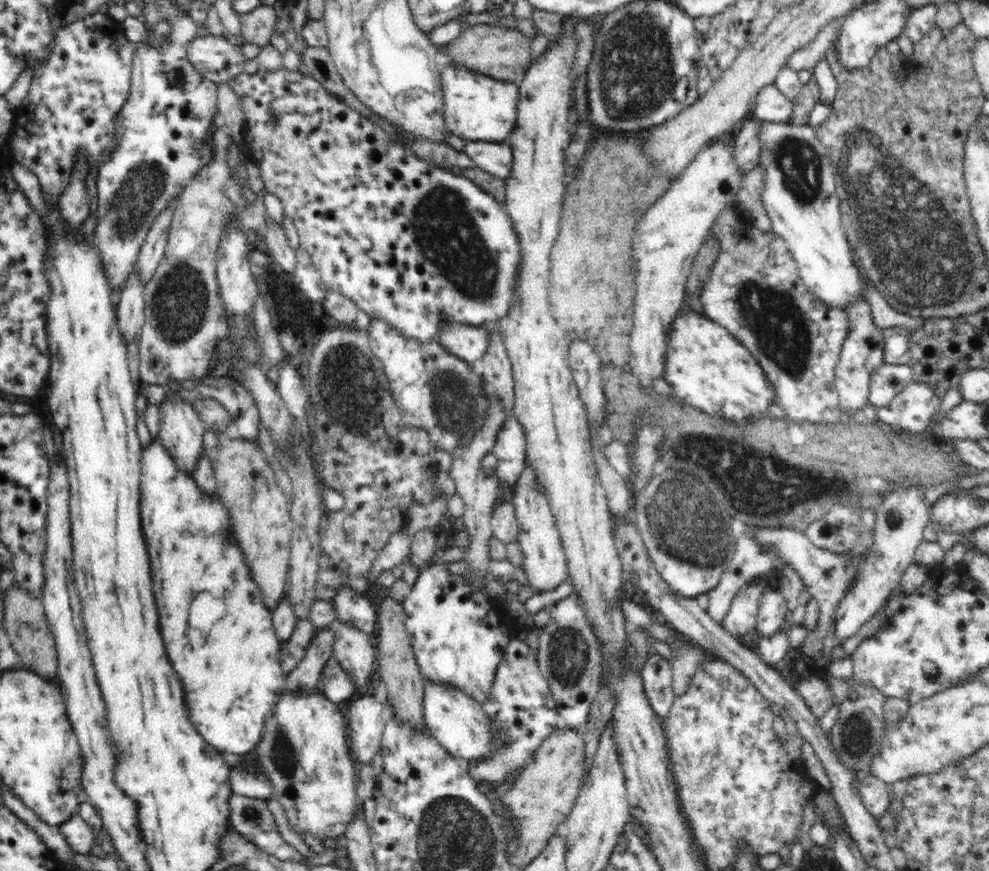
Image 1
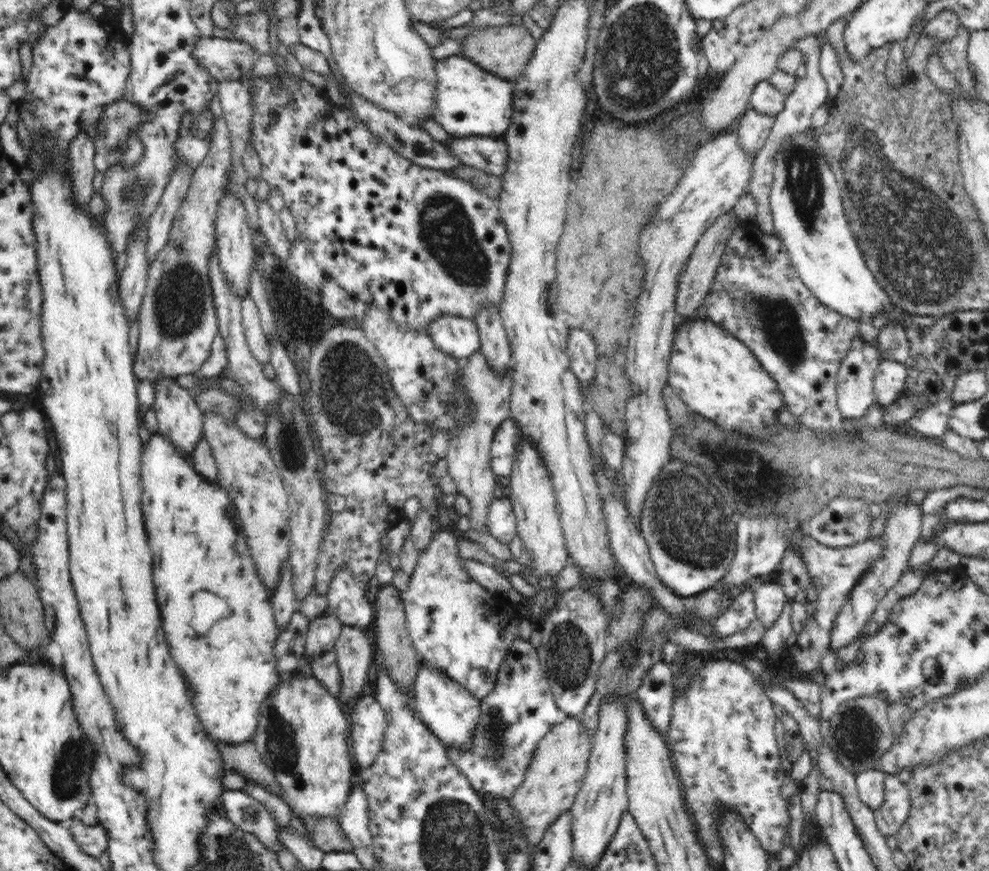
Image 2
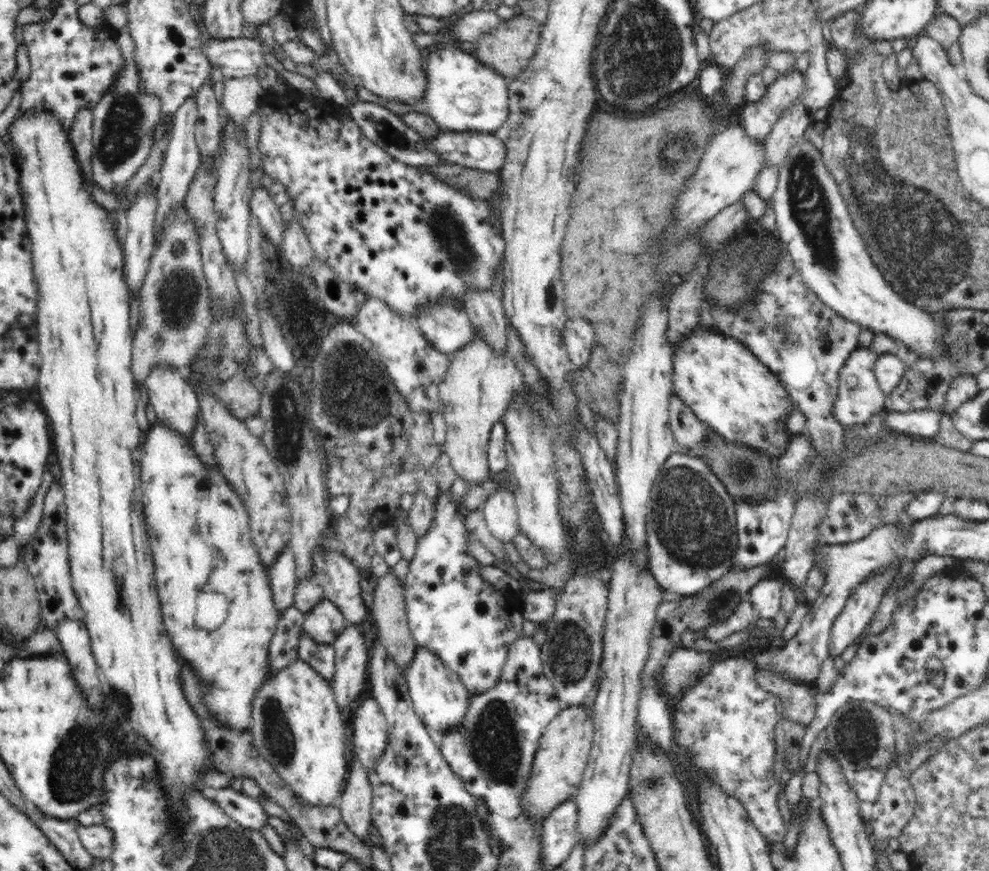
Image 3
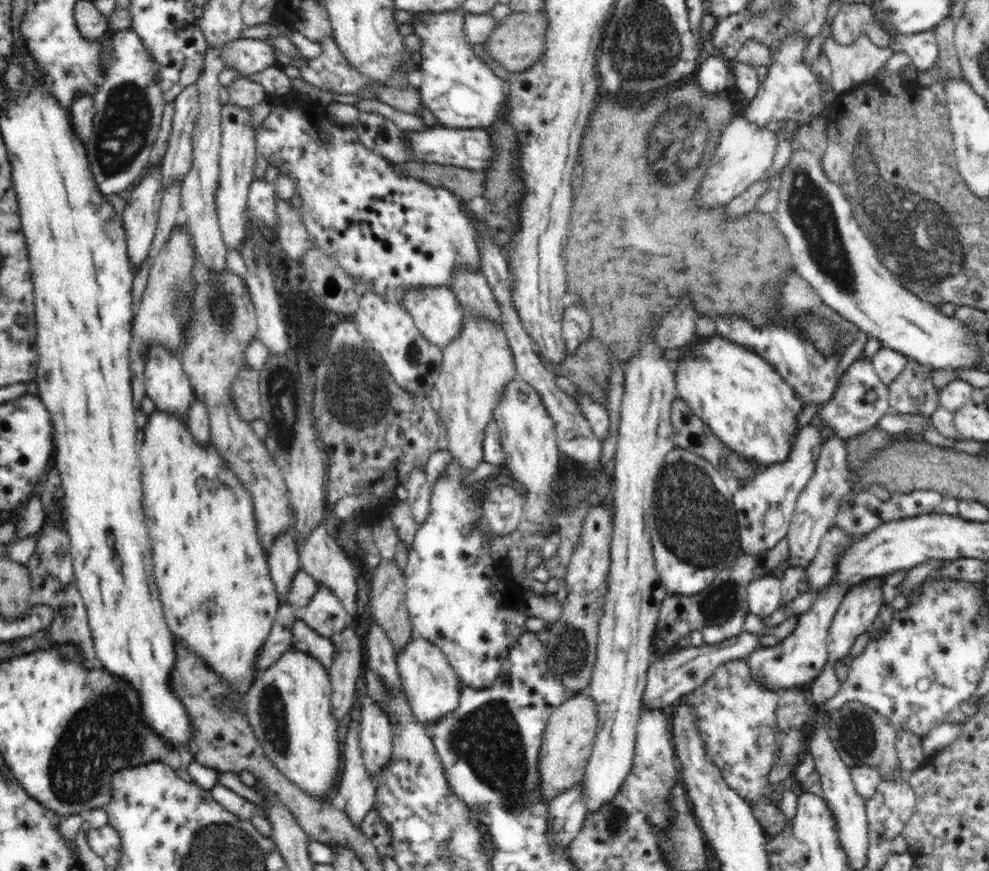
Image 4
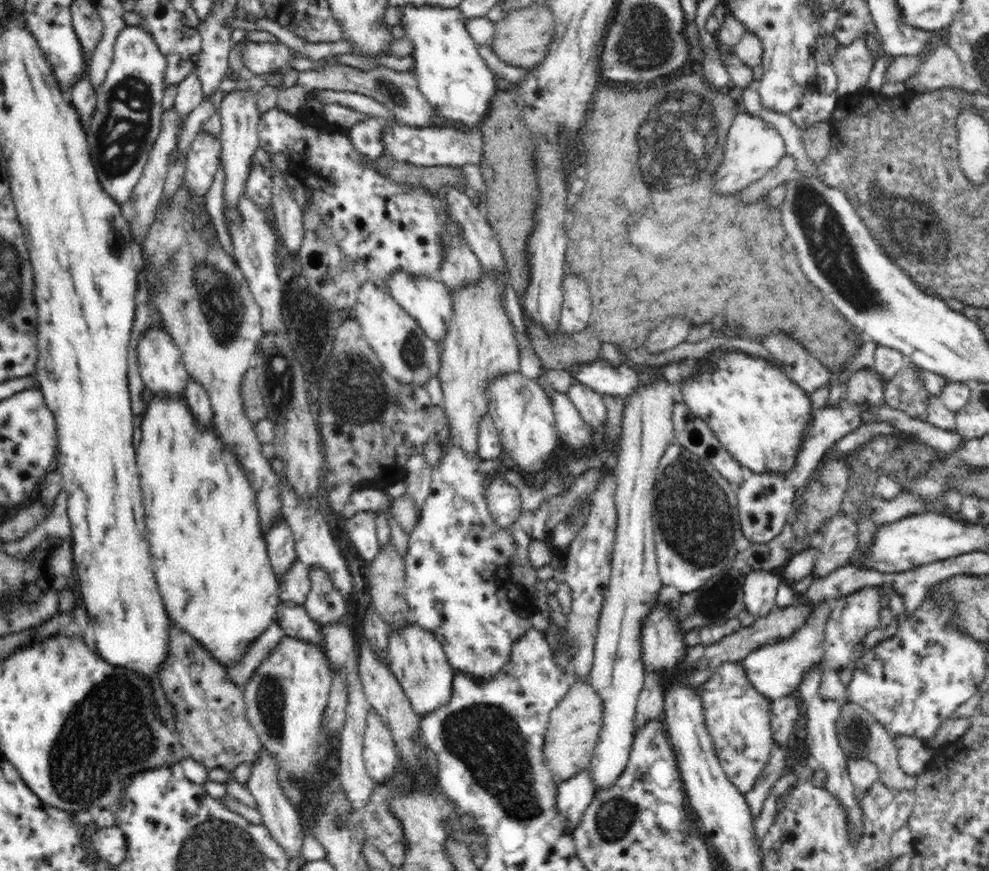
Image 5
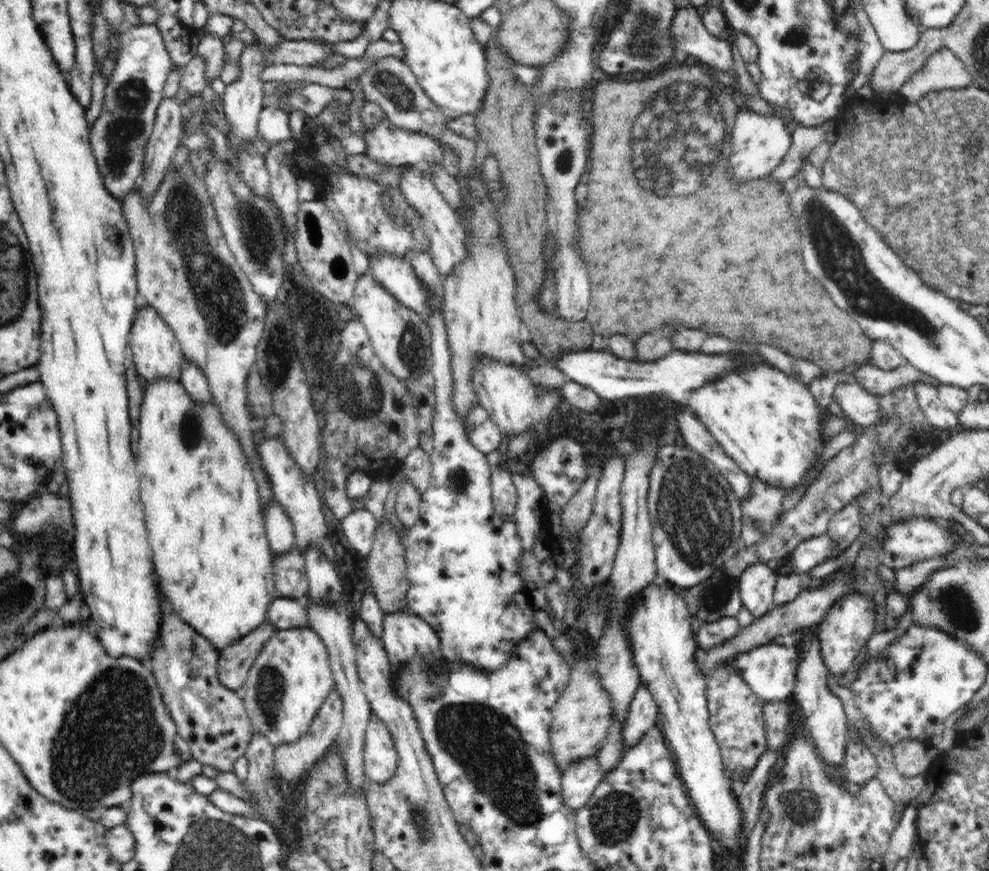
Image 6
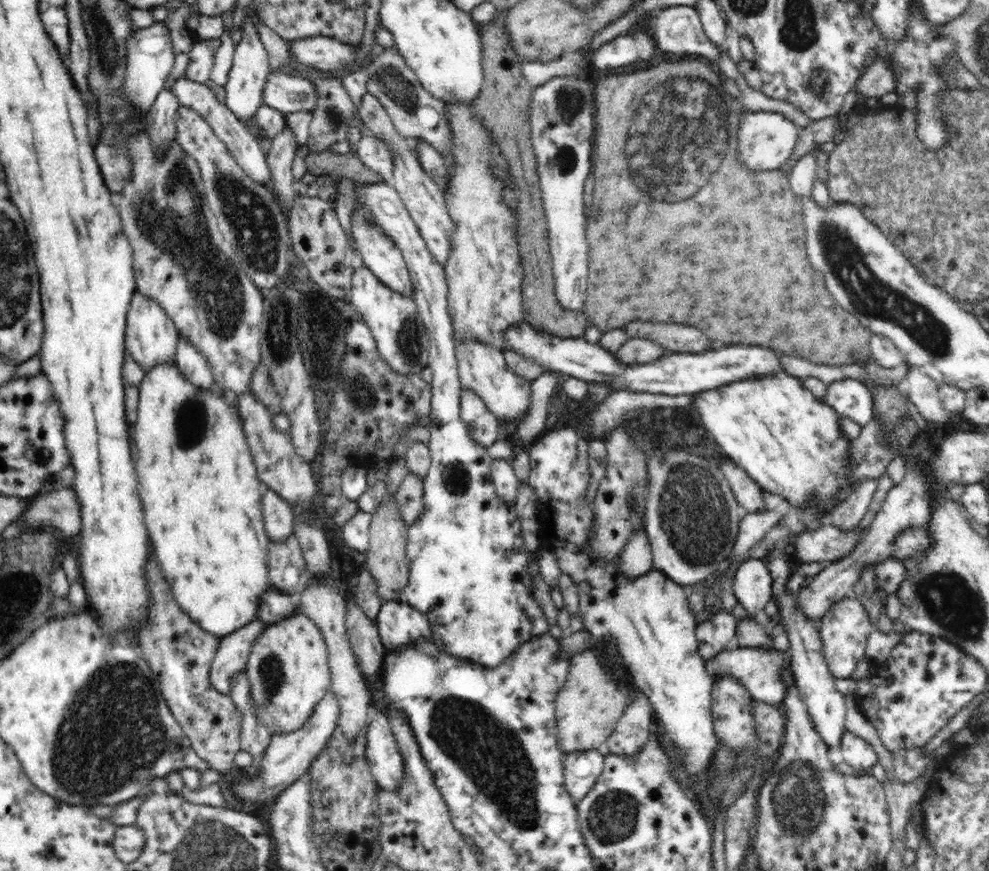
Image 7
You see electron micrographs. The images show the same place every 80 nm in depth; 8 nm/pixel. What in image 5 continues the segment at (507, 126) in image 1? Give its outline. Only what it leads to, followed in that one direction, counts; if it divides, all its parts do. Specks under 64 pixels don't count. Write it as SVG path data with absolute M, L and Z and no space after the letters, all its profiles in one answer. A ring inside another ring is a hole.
M400 6L401 24L406 38L414 45L413 73L417 74L420 92L427 98L430 106L436 111L440 119L460 122L464 126L474 127L482 122L482 118L490 110L490 102L496 94L496 76L486 65L478 53L478 44L470 37L466 29L467 18L459 7L444 6Z

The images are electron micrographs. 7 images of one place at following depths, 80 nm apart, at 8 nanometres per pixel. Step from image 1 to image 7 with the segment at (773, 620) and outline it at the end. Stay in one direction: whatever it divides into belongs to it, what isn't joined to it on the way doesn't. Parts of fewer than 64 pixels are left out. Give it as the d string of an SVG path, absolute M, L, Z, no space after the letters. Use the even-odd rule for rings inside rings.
M748 559L734 574L734 596L750 616L761 618L772 599L772 577L764 560Z

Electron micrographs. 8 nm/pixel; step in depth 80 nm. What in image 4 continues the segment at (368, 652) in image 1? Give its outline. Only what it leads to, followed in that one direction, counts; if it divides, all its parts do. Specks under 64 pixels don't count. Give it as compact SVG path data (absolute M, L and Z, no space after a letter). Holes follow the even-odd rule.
M350 626L337 635L334 645L337 652L328 669L332 685L330 700L334 719L340 722L355 704L356 686L363 673L365 646Z

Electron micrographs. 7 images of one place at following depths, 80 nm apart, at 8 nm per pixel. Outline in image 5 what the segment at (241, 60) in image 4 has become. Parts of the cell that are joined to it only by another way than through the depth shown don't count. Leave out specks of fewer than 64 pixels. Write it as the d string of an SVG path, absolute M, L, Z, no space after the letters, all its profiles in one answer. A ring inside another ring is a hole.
M247 40L241 52L247 75L267 74L278 68L282 69L289 64L291 58L301 56L281 42L268 43Z

